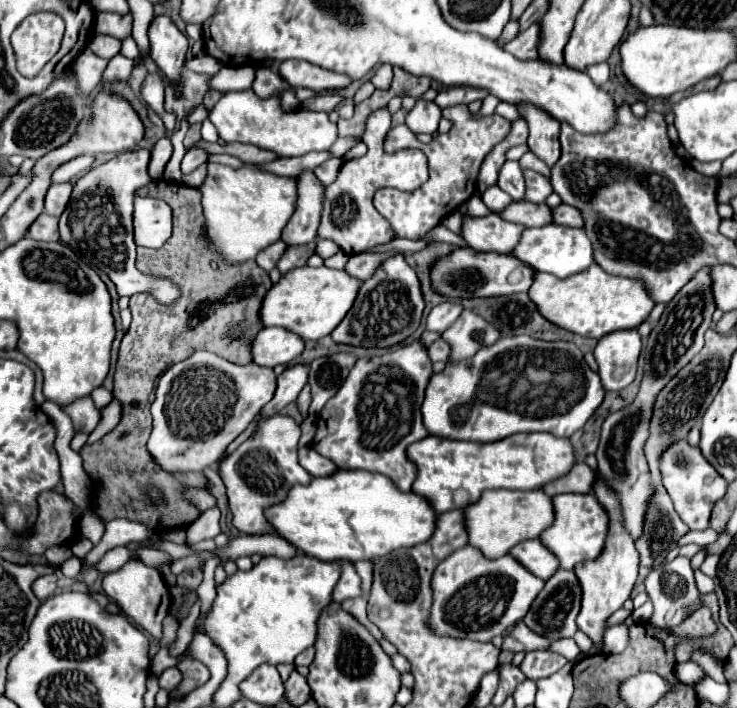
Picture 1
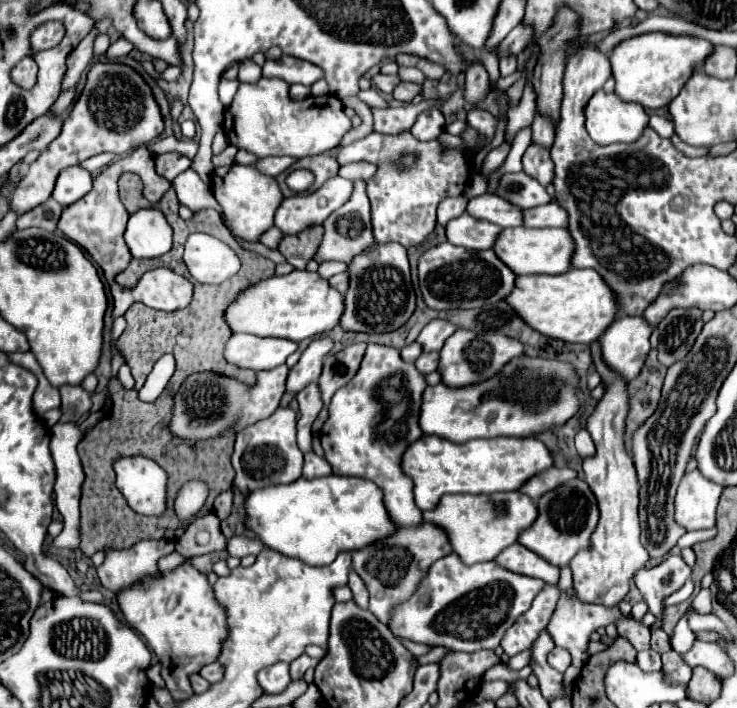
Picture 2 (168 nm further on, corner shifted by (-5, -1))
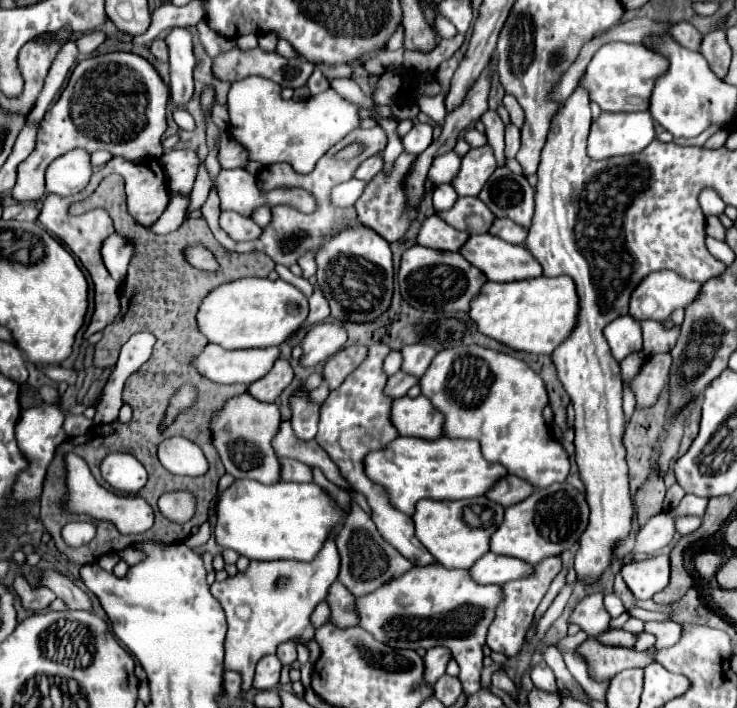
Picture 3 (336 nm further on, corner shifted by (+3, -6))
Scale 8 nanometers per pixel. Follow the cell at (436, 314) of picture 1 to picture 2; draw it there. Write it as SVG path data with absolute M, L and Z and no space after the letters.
M435 318L431 320L419 334L417 342L421 344L423 352L439 352L445 344L445 340L455 332L455 326L447 320L441 320L441 318Z

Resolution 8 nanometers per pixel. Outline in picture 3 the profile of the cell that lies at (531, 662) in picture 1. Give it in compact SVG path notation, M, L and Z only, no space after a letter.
M537 663L533 669L531 669L531 681L535 683L535 687L539 689L545 689L545 691L557 691L557 685L555 685L555 675L551 671L551 667L547 663Z

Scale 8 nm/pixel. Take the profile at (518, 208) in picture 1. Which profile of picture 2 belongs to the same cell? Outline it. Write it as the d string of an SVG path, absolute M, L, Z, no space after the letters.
M481 194L469 200L467 212L477 220L487 220L501 228L521 226L521 208L513 206L511 202L495 196L495 194Z

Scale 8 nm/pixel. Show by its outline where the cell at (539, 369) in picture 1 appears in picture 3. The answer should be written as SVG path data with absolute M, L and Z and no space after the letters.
M419 395L415 399L411 397L399 397L393 401L393 409L391 409L391 421L395 423L399 435L407 435L407 437L421 437L421 439L439 439L443 435L443 413L437 411L433 407L433 403L425 397Z

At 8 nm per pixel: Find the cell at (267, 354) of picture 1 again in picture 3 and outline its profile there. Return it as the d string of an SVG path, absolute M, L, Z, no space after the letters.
M207 345L197 359L199 373L215 383L253 383L265 377L279 359L279 347L237 349L229 351L221 345Z

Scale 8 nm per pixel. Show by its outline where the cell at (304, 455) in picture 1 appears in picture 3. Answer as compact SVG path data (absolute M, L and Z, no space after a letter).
M281 459L281 479L283 481L297 481L297 483L311 483L313 475L309 465L295 461L295 459Z

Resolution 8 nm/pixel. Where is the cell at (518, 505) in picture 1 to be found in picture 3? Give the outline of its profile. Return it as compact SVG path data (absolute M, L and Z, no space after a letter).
M481 495L471 499L459 499L459 501L423 499L417 503L413 521L415 521L417 539L443 567L471 569L479 557L489 553L491 535L499 529L503 517L505 517L505 507Z

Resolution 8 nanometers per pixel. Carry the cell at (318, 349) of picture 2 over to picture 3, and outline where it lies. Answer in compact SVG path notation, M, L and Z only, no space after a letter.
M323 323L313 327L301 341L301 349L303 349L303 355L299 359L301 367L313 367L319 365L321 361L327 361L345 345L345 341L347 341L347 333L343 325Z

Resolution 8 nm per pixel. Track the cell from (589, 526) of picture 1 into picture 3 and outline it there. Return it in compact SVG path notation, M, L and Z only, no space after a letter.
M553 483L505 511L503 527L491 537L491 551L537 565L547 557L557 557L573 549L587 527L587 519L589 507L585 495L569 483Z

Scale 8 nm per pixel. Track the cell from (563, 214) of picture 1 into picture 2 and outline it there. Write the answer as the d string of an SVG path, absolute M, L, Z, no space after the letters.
M549 202L545 206L525 210L523 226L525 228L565 228L567 212L557 202Z

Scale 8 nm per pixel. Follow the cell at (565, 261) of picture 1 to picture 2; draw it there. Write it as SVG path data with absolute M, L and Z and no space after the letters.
M519 226L511 230L501 230L499 238L495 240L493 252L515 274L563 274L569 270L571 264L573 240L565 228L529 230Z

